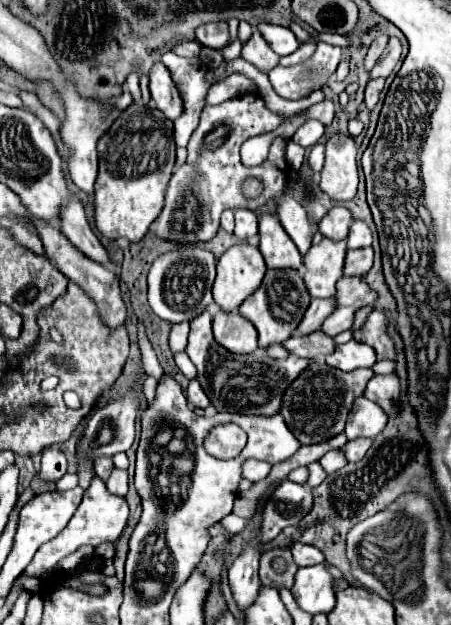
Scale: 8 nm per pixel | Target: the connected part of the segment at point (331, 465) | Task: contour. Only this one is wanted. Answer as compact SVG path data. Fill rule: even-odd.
M336 449L336 451L328 451L328 455L324 455L322 459L320 459L320 465L324 467L324 471L330 475L330 473L334 473L334 471L338 471L340 467L344 467L348 461L346 461L346 457L344 457L344 453L342 453L342 449Z

